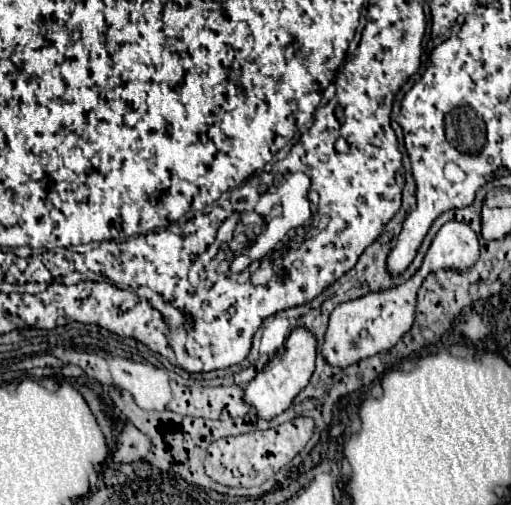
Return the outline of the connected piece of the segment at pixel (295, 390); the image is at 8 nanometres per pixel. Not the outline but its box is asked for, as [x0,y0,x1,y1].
[244,329,316,421]

